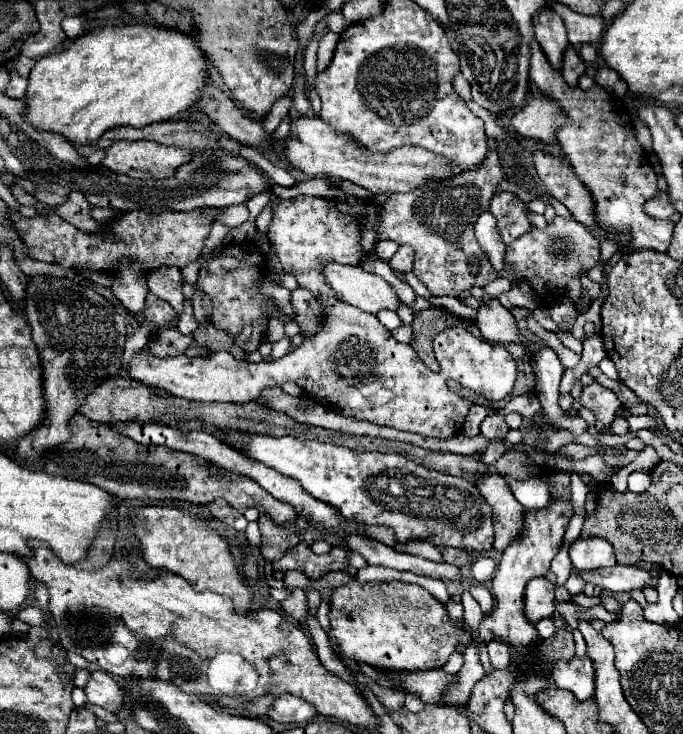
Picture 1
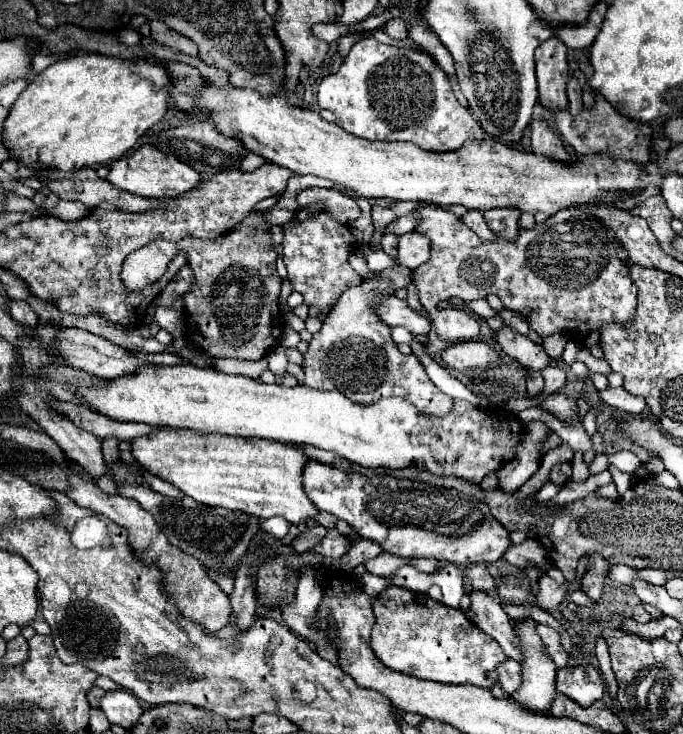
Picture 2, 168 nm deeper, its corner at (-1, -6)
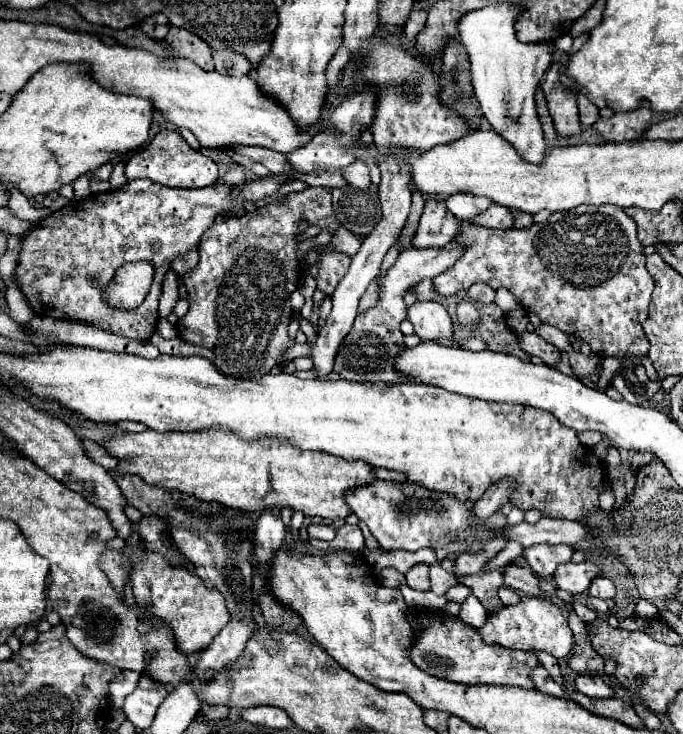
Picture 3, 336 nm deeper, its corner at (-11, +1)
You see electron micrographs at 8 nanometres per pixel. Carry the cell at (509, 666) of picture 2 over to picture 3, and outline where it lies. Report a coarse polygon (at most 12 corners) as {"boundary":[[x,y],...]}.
{"boundary":[[541,665],[531,671],[535,689],[553,697],[565,697],[563,687]]}

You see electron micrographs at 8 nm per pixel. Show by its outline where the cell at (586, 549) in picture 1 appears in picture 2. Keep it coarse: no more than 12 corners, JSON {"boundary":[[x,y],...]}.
{"boundary":[[591,556],[591,568],[581,578],[583,590],[593,602],[601,596],[609,562]]}

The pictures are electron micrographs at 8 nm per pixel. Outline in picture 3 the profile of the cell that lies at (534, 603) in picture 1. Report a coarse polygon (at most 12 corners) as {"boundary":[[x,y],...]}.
{"boundary":[[591,561],[563,563],[553,573],[559,589],[579,595],[599,575]]}

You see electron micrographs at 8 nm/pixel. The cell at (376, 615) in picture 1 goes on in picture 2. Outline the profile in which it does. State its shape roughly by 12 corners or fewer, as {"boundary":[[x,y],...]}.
{"boundary":[[391,586],[371,648],[403,674],[491,688],[501,646],[461,610]]}

